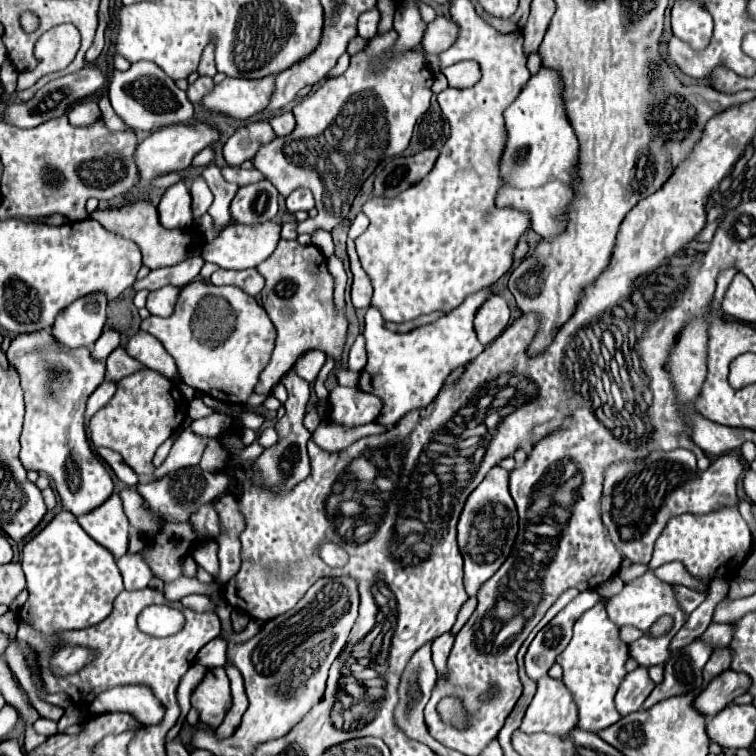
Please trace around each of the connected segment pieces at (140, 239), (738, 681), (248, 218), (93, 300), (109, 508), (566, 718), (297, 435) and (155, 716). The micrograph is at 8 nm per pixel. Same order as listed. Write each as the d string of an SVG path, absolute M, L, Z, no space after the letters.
M138 201L132 205L126 205L122 209L96 209L94 213L90 213L92 219L96 219L98 223L102 223L102 227L108 227L108 231L114 231L116 235L122 235L124 239L134 241L140 251L142 251L142 263L148 269L158 269L158 267L170 267L170 265L178 265L180 261L186 259L186 253L190 249L190 245L194 243L194 235L182 229L174 229L168 231L160 225L158 221L158 211L150 201Z
M732 669L724 671L696 697L696 709L702 711L708 719L720 713L726 705L730 705L738 695L748 693L752 679L746 673L736 673Z
M266 179L244 185L238 189L230 211L236 223L256 225L270 221L278 213L278 189Z
M102 293L86 295L84 299L74 301L58 315L52 327L54 339L70 349L94 347L106 323L106 303L108 301Z
M114 493L96 511L78 517L80 527L102 547L112 551L114 559L120 559L128 551L128 517L122 509L120 497Z
M544 675L538 679L538 691L520 729L524 733L544 731L550 735L566 735L566 731L574 727L578 727L578 707L574 697L560 679Z
M290 369L284 377L282 377L282 383L284 387L288 389L288 401L284 403L284 409L286 409L286 415L276 423L276 429L280 433L280 441L274 445L274 447L268 447L256 461L256 467L258 471L262 473L260 477L264 477L264 481L274 487L274 491L284 491L284 483L286 487L294 487L296 483L304 481L312 467L310 467L310 457L308 457L308 451L306 451L306 443L308 439L312 437L310 431L304 427L304 413L306 413L306 403L310 399L310 385L298 377L298 373L294 369Z
M122 685L102 691L102 695L90 703L88 711L92 715L124 711L136 717L142 725L158 725L166 713L166 707L146 685Z

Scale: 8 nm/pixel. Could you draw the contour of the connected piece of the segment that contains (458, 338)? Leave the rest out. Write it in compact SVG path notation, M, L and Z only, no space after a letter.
M484 287L482 291L476 291L474 295L468 295L462 305L458 305L454 311L442 315L440 319L416 327L408 333L394 333L384 327L382 313L376 307L368 307L366 311L366 325L364 325L364 337L366 337L366 351L368 351L368 365L360 373L360 389L366 393L372 393L382 399L384 407L378 423L384 423L392 427L402 419L402 415L428 407L438 391L442 389L444 379L460 365L476 359L480 351L484 351L484 345L478 341L472 323L476 311L482 307L482 303L492 295L492 287Z

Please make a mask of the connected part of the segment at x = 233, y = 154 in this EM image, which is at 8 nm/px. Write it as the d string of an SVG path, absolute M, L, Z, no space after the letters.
M268 121L250 123L240 127L224 145L224 159L228 165L242 165L248 159L254 159L256 151L276 139L274 129Z

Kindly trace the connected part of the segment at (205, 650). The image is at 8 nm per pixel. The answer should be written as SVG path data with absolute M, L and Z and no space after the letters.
M222 637L212 639L210 643L206 643L200 651L198 651L198 659L196 663L204 665L204 667L224 667L226 659L222 659L222 651L226 651L226 641Z

